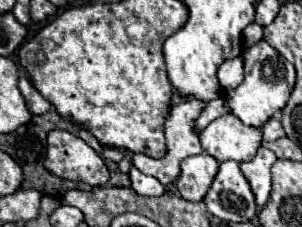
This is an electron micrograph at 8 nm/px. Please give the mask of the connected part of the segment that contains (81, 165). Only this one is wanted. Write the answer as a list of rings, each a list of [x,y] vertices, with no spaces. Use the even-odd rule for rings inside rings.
[[[58,129],[50,131],[46,156],[48,162],[64,162],[72,172],[86,176],[86,184],[104,186],[108,182],[104,160],[76,134]]]

